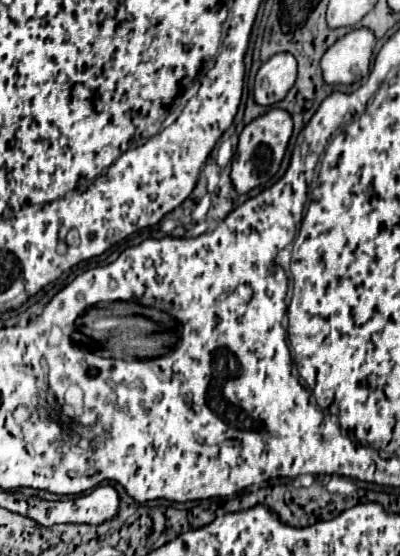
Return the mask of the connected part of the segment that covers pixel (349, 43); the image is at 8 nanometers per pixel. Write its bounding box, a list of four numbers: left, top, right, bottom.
[321,28,375,84]

